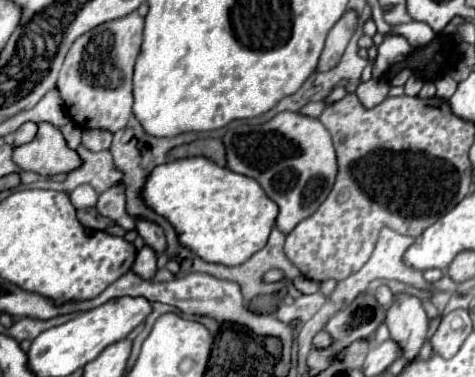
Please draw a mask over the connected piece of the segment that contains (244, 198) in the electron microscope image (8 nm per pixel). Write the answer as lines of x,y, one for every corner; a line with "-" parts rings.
205,156
181,158
151,170
141,188
141,200
155,214
169,220
179,242
205,262
239,266
259,252
275,226
277,206
257,180
217,166

